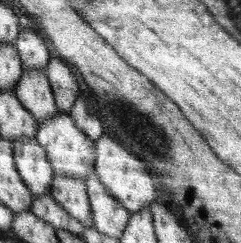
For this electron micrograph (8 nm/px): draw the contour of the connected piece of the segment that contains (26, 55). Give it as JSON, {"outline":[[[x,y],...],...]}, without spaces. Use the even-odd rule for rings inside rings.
{"outline":[[[32,29],[23,30],[18,34],[16,50],[20,52],[24,68],[43,70],[49,64],[50,54],[45,42]]]}

